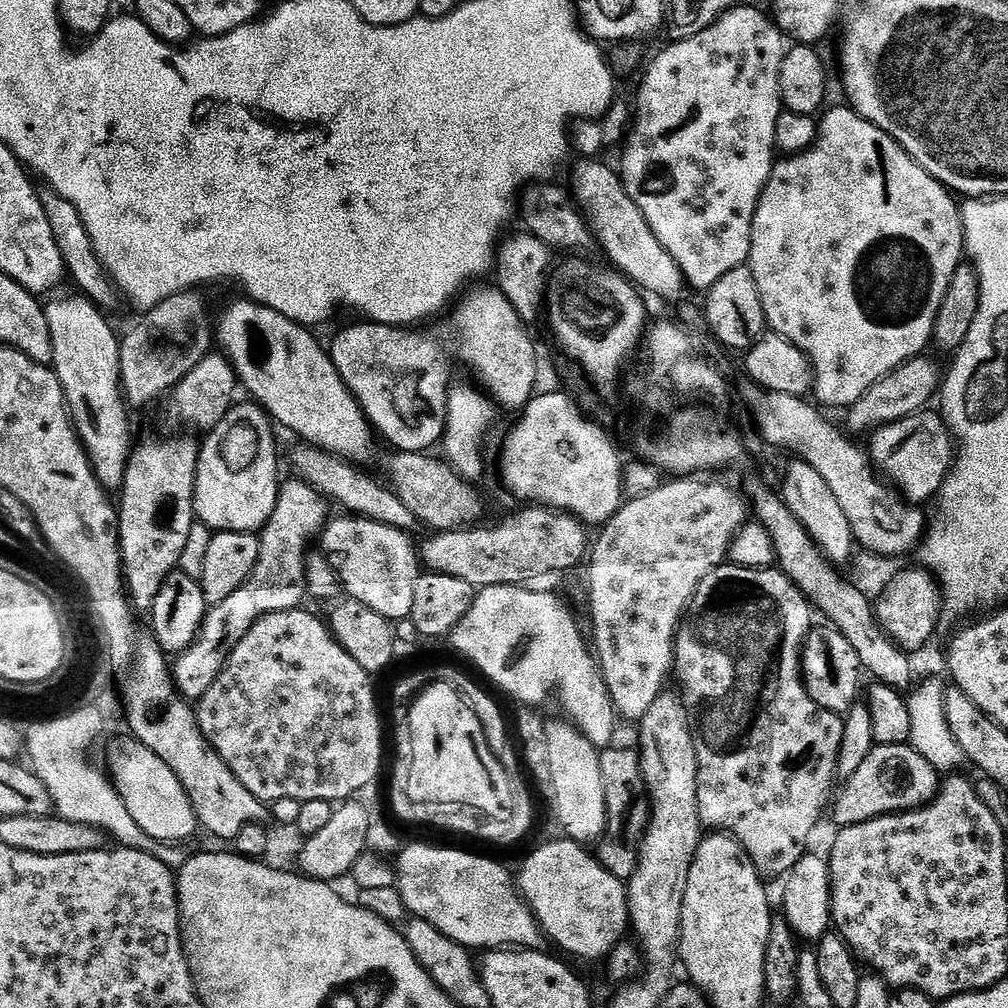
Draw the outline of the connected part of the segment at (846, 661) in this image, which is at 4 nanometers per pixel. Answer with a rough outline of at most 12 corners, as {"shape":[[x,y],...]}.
{"shape":[[837,628],[804,639],[804,685],[846,714],[862,696],[860,659]]}

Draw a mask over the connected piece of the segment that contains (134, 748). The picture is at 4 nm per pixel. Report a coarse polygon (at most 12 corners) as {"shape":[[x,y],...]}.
{"shape":[[135,738],[109,746],[106,772],[150,838],[198,832],[182,782]]}

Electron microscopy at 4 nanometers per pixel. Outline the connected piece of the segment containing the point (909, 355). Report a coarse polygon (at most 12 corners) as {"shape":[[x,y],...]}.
{"shape":[[829,107],[750,257],[825,409],[932,344],[961,207]]}

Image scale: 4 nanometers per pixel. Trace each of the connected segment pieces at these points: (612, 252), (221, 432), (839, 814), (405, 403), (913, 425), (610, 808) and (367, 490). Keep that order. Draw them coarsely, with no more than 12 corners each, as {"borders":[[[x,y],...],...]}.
{"borders":[[[584,158],[570,192],[607,263],[645,293],[686,281],[615,167]],[[237,403],[207,433],[195,517],[257,533],[277,505],[271,417]],[[877,744],[839,785],[837,829],[924,807],[942,776]],[[352,324],[330,355],[398,452],[448,424],[448,360],[411,327]],[[939,411],[871,433],[872,463],[905,500],[937,495],[954,467]],[[635,747],[601,751],[608,811],[598,859],[627,882],[650,812]],[[307,442],[295,475],[348,514],[409,534],[418,521],[387,483]]]}

